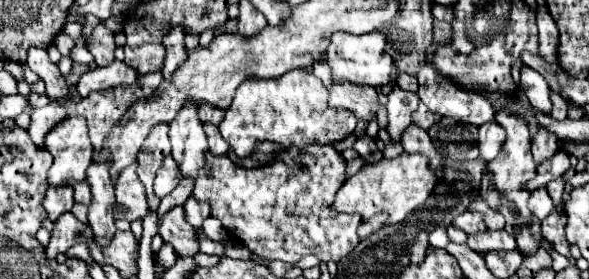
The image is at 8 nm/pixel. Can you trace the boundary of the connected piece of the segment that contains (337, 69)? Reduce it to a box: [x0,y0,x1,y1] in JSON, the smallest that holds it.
[325,32,393,88]

